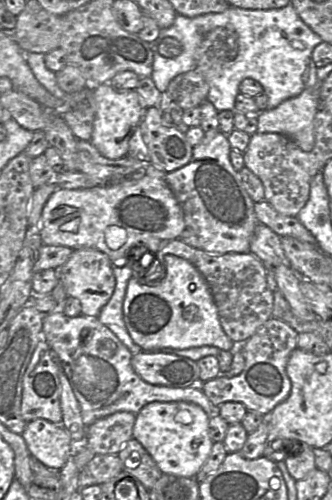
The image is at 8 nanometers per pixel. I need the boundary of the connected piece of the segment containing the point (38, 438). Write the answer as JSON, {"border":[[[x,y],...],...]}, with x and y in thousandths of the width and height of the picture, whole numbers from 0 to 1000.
{"border":[[[130,836],[81,844],[63,870],[93,910],[154,936],[184,938],[223,898],[208,862]]]}

